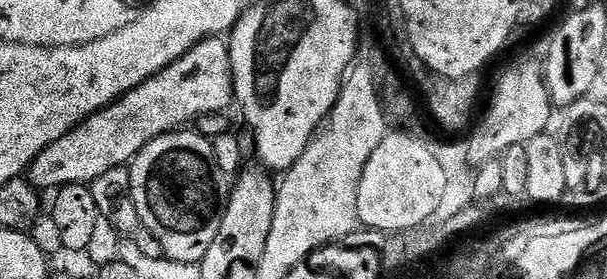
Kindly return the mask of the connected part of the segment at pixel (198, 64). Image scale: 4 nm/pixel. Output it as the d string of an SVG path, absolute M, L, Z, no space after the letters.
M210 37L199 41L195 46L190 48L183 57L171 61L159 73L155 73L147 81L143 81L135 89L131 89L123 97L116 99L109 107L102 111L97 111L91 117L87 117L78 127L72 127L67 134L59 137L35 161L27 172L27 182L38 192L50 193L69 185L79 185L84 183L91 185L107 169L115 169L132 163L140 151L155 137L160 135L169 135L172 131L179 131L188 128L196 122L199 116L203 115L220 115L228 112L234 106L233 97L233 70L231 69L231 57L229 56L229 45L224 38Z

